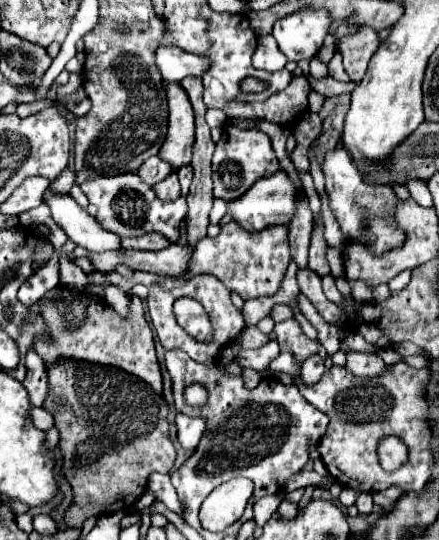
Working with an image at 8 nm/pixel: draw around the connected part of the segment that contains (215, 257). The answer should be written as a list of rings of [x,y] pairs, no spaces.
[[[236,221],[222,225],[218,237],[202,237],[196,245],[188,277],[210,273],[218,277],[230,291],[236,291],[244,301],[262,295],[274,295],[280,289],[282,277],[290,263],[288,227],[268,227],[264,231],[251,233],[239,226]]]

